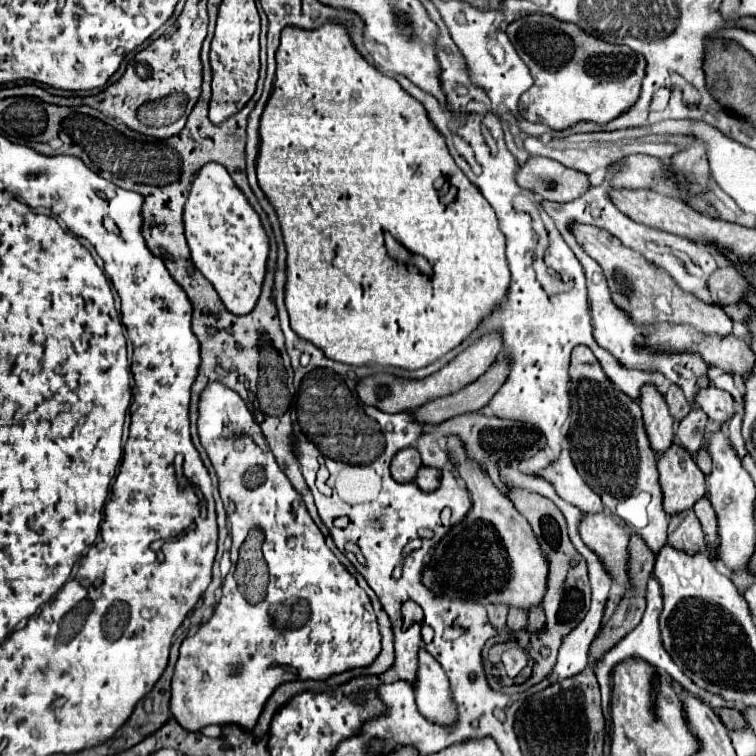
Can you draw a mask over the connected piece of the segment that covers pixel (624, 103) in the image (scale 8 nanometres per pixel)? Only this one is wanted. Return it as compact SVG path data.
M522 15L516 21L512 21L506 29L506 35L514 43L518 55L528 65L534 85L520 97L518 111L524 119L532 123L544 123L552 129L568 129L580 121L592 121L592 123L608 123L628 111L640 97L640 87L644 79L646 61L642 55L634 53L626 45L614 45L604 39L596 39L594 35L586 33L582 27L566 21L558 21L552 15Z

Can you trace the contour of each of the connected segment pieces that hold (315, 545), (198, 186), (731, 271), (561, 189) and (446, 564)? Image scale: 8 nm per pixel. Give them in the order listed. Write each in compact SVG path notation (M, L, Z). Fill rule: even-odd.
M210 383L204 389L204 393L200 395L198 435L212 461L212 467L216 469L220 497L230 519L230 559L233 566L223 581L222 599L216 605L212 617L202 623L194 635L186 637L180 646L176 673L172 679L170 711L174 719L188 731L202 729L204 725L222 723L240 723L240 727L254 727L266 699L280 683L292 679L324 681L330 675L370 665L380 651L380 631L368 595L324 543L322 531L312 521L310 513L304 507L304 501L278 467L266 437L262 435L258 423L252 419L252 413L246 409L242 397L236 395L236 391L220 387L220 383ZM254 529L262 531L264 535L262 551L269 571L266 597L256 605L252 605L238 591L233 575L242 541Z
M206 163L198 171L184 205L183 223L195 268L212 283L228 311L248 314L258 301L266 273L268 235L262 229L258 213L220 163Z
M734 267L716 269L708 279L708 289L712 293L712 301L720 305L740 303L750 291L748 279Z
M532 157L518 171L518 183L546 201L574 201L590 189L590 177L546 157Z
M450 435L448 437L448 447L458 457L458 471L460 471L460 477L466 481L468 491L472 493L472 503L474 505L472 505L470 513L466 515L466 519L460 525L452 527L430 549L430 553L432 553L430 573L424 573L424 569L422 569L422 577L430 575L430 587L442 587L442 593L436 593L440 597L468 599L468 601L476 601L476 603L498 603L498 605L506 605L506 607L518 607L522 611L542 607L542 599L546 595L546 581L548 581L548 557L542 551L530 523L514 507L514 503L508 497L498 493L494 483L486 477L487 474L480 471L478 463L472 463L470 459L466 459L464 447L462 447L458 437Z

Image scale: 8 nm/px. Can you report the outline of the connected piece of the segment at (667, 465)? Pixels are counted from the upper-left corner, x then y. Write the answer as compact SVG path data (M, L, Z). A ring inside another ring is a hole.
M672 443L658 457L658 473L668 515L690 509L706 493L704 473L692 455L678 443Z

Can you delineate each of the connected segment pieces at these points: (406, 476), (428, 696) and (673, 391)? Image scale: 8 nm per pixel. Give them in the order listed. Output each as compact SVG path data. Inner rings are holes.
M406 447L402 451L398 451L392 459L392 477L398 483L410 483L416 479L418 471L422 467L422 459L416 447Z
M418 649L418 671L414 691L416 691L416 705L420 713L424 713L428 719L444 725L456 719L446 673L426 649Z
M670 385L668 393L666 393L666 403L668 403L670 413L672 413L672 417L674 417L676 421L682 421L682 419L688 415L688 411L692 409L692 407L688 405L684 393L678 389L678 385Z

